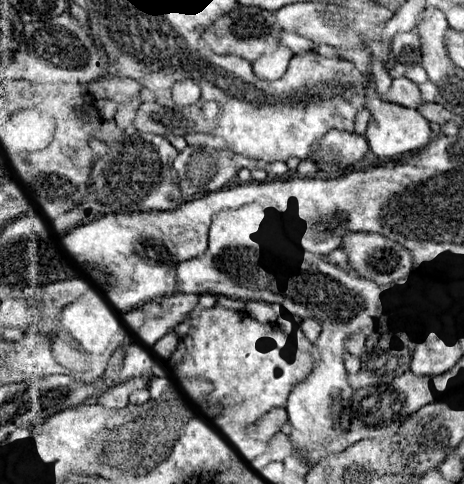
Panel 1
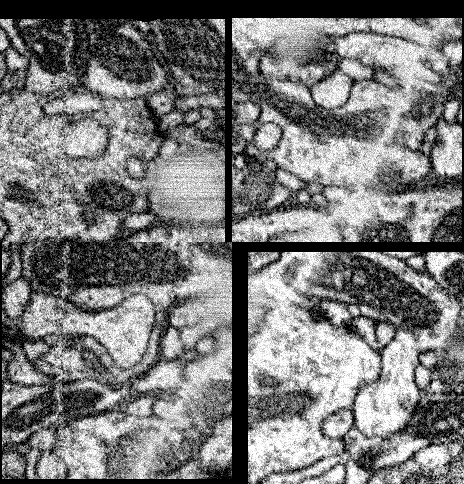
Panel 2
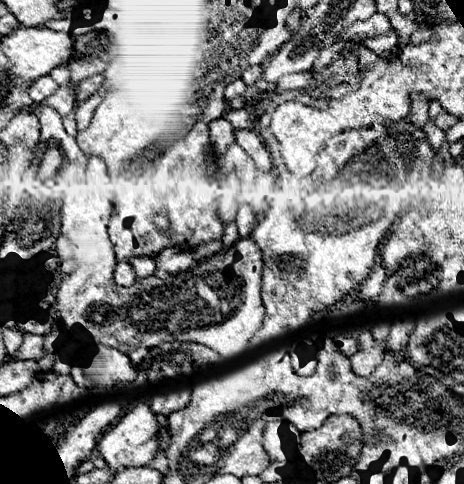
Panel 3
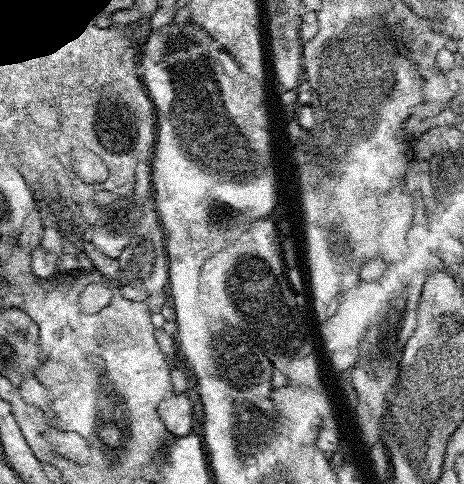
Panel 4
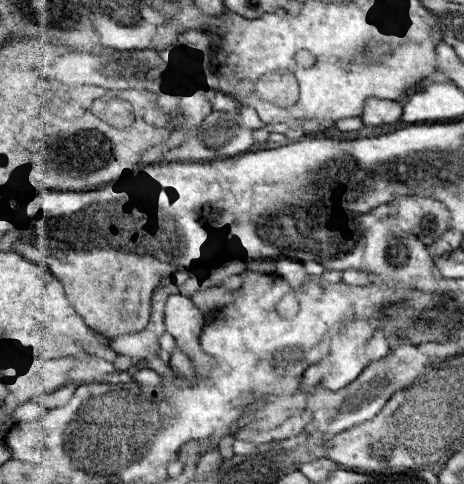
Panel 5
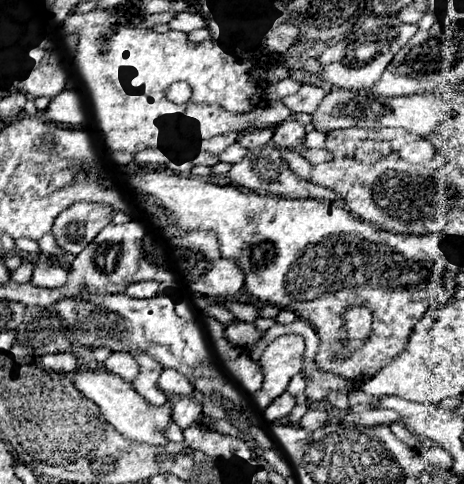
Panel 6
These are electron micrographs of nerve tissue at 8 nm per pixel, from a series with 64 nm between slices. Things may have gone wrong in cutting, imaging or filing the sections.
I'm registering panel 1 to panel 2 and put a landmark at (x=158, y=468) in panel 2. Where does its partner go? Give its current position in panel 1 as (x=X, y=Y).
(x=135, y=474)

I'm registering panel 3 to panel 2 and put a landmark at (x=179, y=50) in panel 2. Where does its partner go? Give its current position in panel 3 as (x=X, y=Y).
(x=424, y=390)

